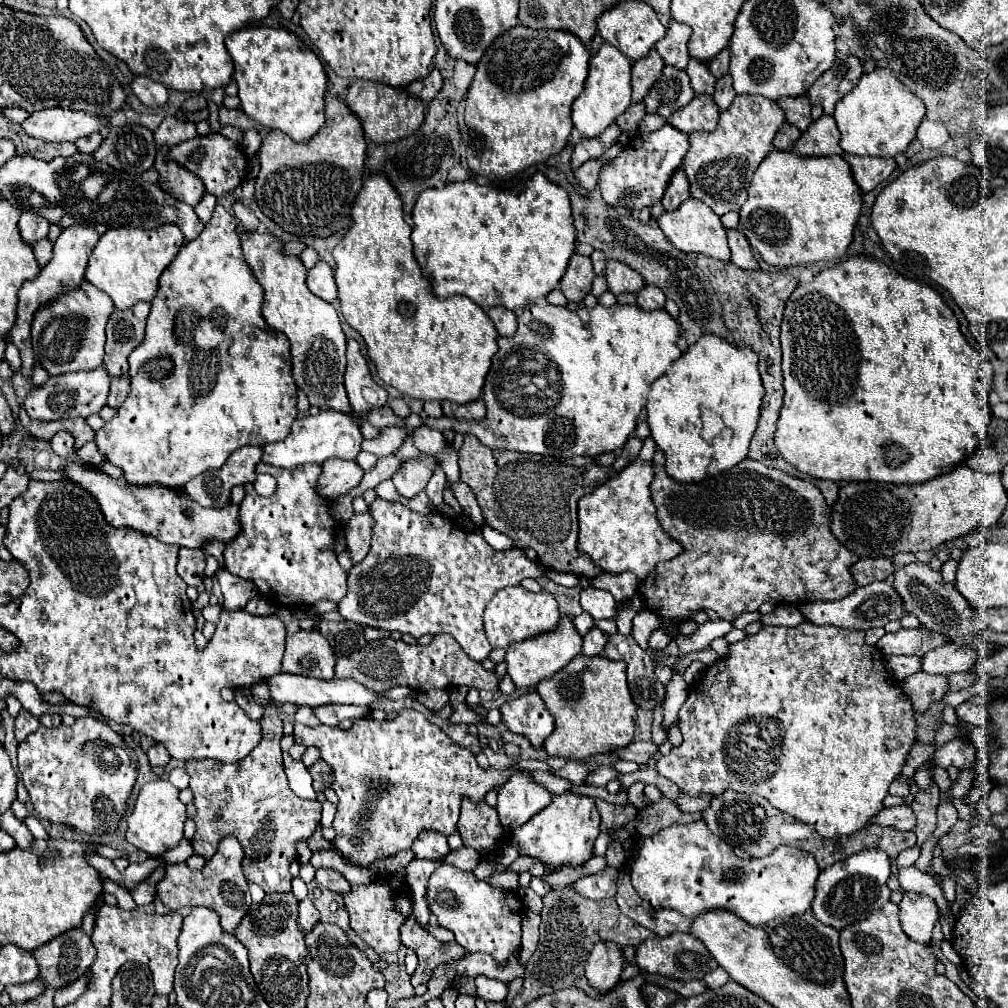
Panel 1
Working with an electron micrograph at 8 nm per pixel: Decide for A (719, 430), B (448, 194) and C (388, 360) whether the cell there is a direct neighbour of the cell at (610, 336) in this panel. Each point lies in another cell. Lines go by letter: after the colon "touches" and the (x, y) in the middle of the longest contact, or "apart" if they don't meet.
A: touches (658, 378)
B: touches (532, 303)
C: touches (490, 366)

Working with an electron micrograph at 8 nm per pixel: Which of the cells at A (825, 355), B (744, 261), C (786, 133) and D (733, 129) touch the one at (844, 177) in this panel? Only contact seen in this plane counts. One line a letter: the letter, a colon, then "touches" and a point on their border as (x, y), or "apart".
A: touches (837, 260)
B: touches (748, 241)
C: touches (782, 150)
D: touches (751, 178)

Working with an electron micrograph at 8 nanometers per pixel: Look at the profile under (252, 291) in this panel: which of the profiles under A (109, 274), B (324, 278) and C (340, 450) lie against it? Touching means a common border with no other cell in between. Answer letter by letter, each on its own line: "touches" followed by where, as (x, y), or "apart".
A: touches (164, 269)
B: apart
C: touches (285, 436)

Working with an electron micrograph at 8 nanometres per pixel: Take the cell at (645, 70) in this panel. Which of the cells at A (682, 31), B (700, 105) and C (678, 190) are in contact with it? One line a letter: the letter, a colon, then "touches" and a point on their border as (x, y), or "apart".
A: touches (660, 56)
B: apart
C: apart

